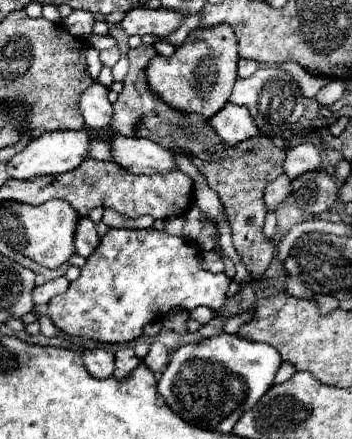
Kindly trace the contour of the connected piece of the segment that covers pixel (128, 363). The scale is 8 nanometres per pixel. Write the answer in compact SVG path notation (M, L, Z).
M133 349L117 351L115 353L115 371L113 371L113 377L115 379L125 379L139 363L141 363L141 359L135 355Z

